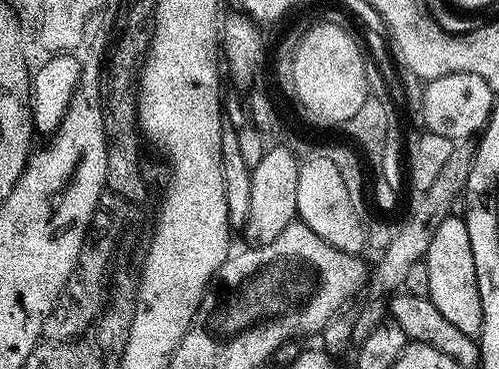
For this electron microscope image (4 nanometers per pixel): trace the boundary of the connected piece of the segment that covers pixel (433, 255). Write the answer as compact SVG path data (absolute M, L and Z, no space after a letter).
M449 215L435 229L431 245L427 249L423 262L427 265L427 278L430 279L427 298L433 302L435 309L455 325L455 329L474 337L480 336L483 325L483 305L479 297L479 285L475 273L475 257L471 253L471 237L467 225L460 215Z

